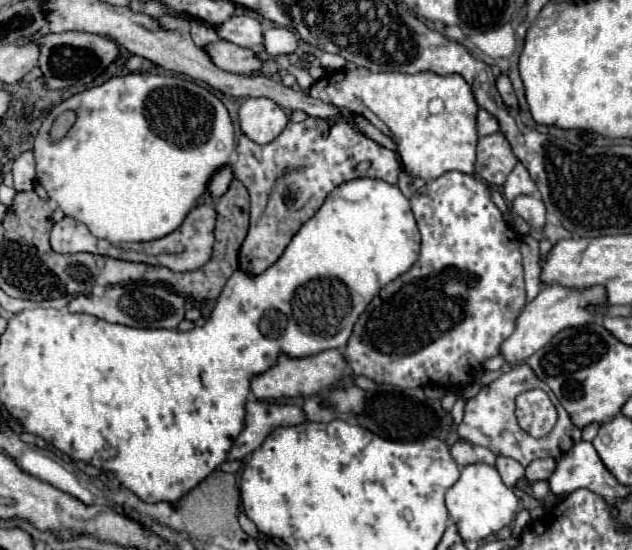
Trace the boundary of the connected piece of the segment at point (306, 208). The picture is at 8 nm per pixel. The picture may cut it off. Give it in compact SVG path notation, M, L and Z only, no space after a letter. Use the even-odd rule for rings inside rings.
M346 114L340 118L340 122L324 122L324 118L308 118L304 120L304 130L312 130L312 134L320 134L320 154L316 154L316 166L312 166L312 154L304 154L300 162L304 162L304 190L298 192L298 198L274 198L274 190L268 190L268 198L260 202L260 198L252 200L250 210L250 228L248 236L240 248L240 270L258 276L264 270L268 270L286 250L292 236L300 230L300 226L312 218L318 208L322 206L324 198L340 184L354 180L354 178L380 178L390 184L398 184L400 176L400 162L396 154L384 146L376 146L364 132L356 130L354 126L354 114ZM360 162L370 162L370 168L366 172L358 172L356 166Z

